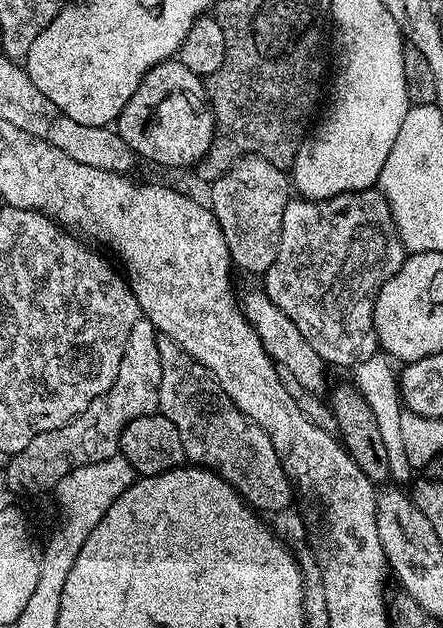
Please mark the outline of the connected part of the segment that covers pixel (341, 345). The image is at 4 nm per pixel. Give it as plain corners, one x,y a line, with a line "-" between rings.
381,190
340,193
331,199
291,198
284,209
284,225
276,261
264,276
266,296
304,333
306,340
331,368
353,369
368,357
379,354
374,328
374,306
382,285
405,261
408,252
400,241
392,209

